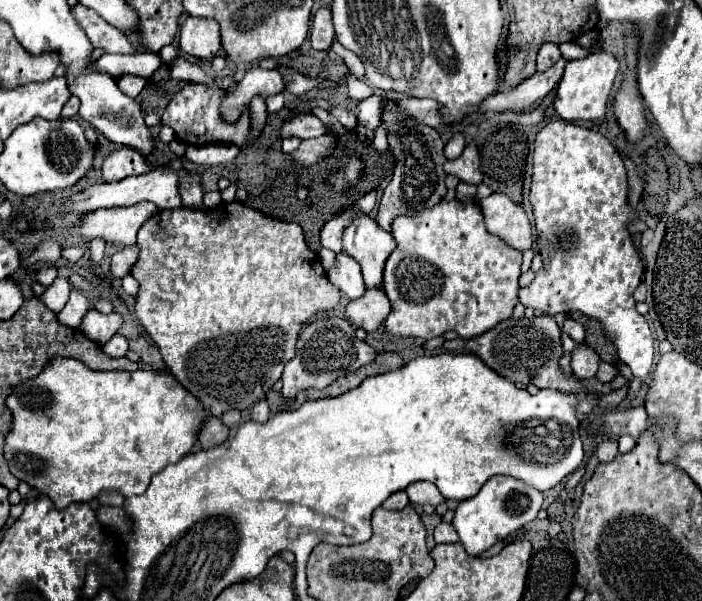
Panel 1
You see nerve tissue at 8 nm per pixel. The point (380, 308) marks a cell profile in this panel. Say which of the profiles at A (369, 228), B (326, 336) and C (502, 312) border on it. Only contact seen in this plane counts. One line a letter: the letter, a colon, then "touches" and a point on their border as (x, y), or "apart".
A: touches (374, 286)
B: touches (350, 322)
C: touches (389, 303)

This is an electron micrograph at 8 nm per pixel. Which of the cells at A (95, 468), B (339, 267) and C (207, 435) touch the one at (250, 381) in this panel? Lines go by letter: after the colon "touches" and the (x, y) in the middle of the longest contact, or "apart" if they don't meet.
A: touches (187, 390)
B: touches (332, 284)
C: touches (214, 415)

